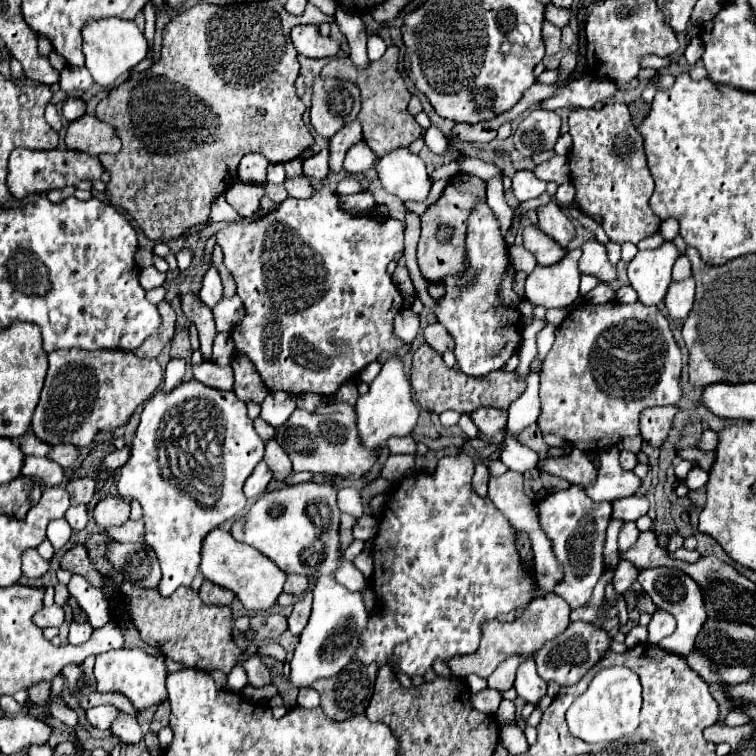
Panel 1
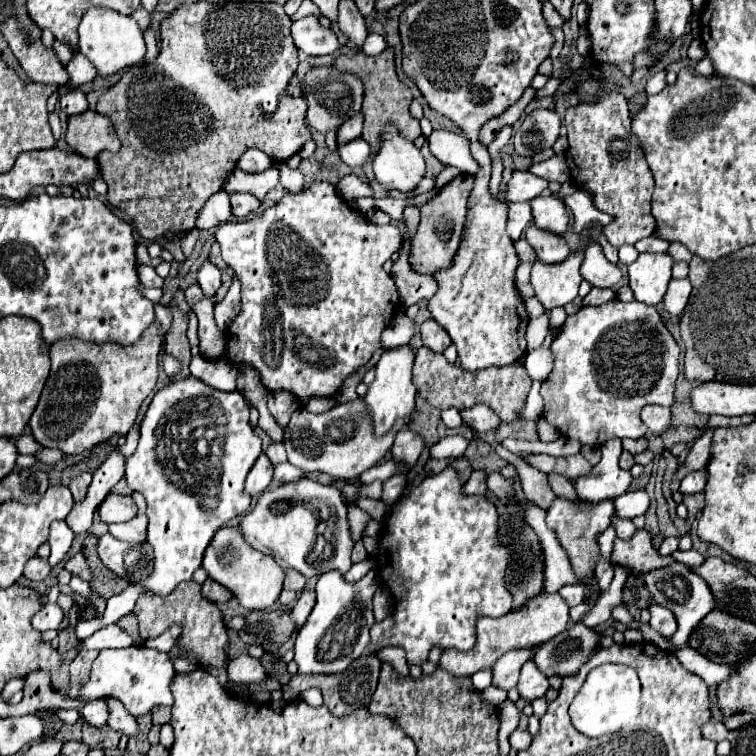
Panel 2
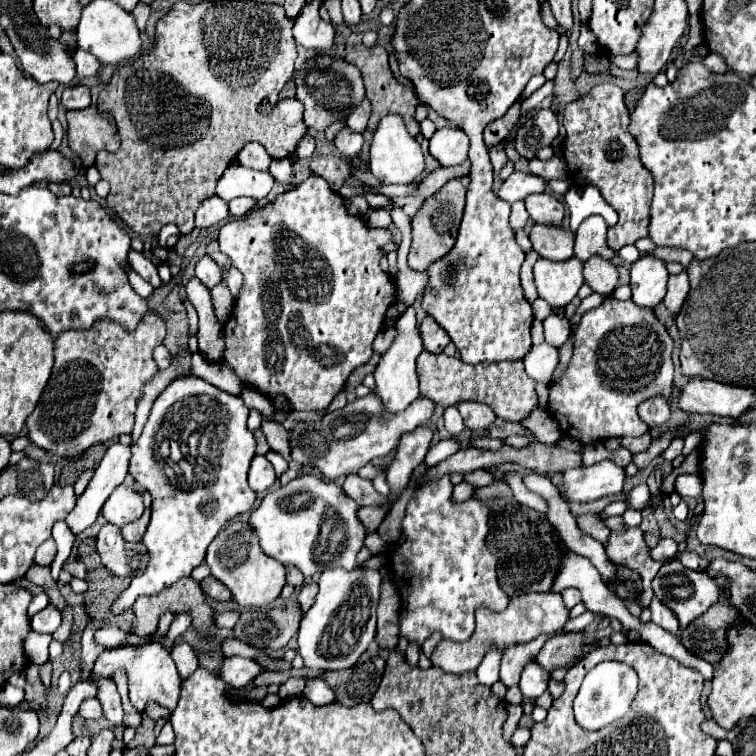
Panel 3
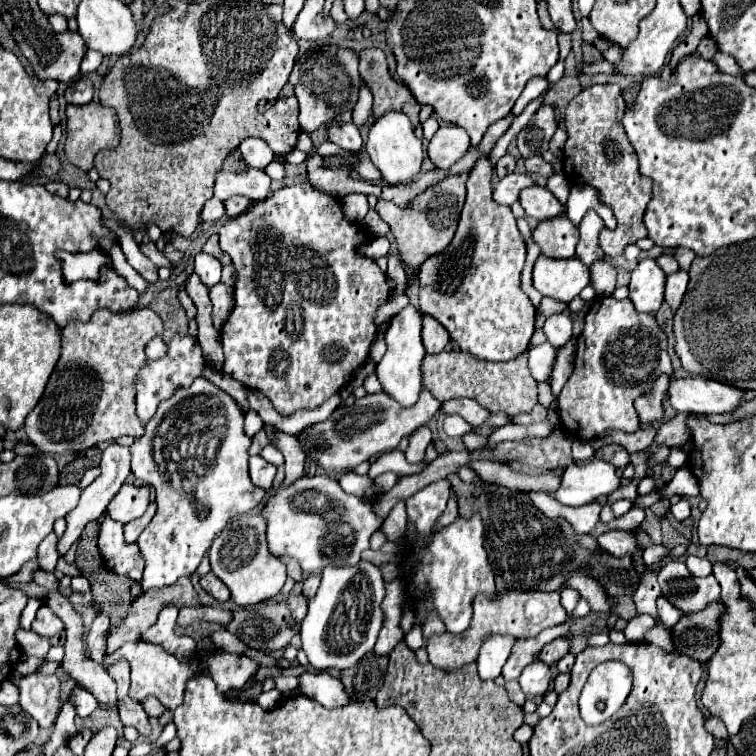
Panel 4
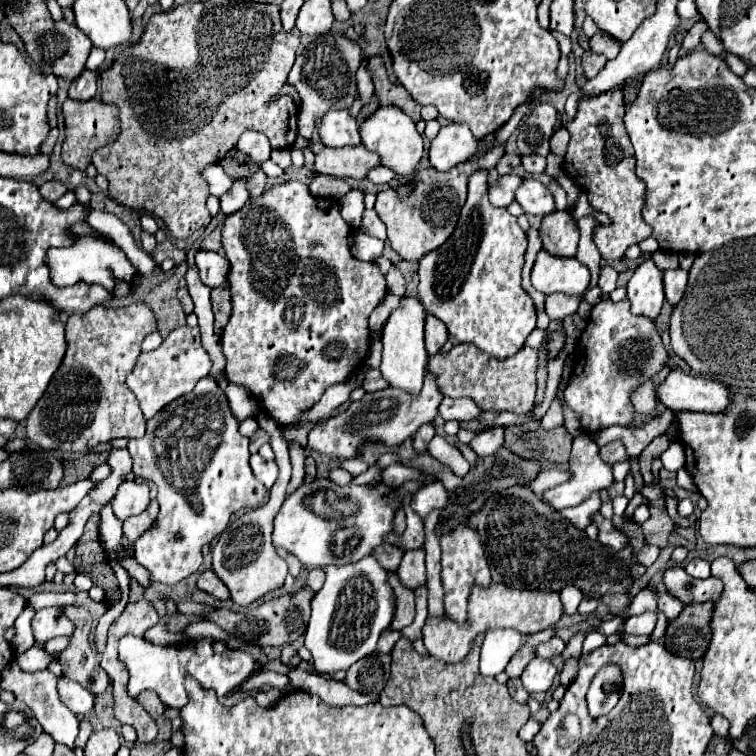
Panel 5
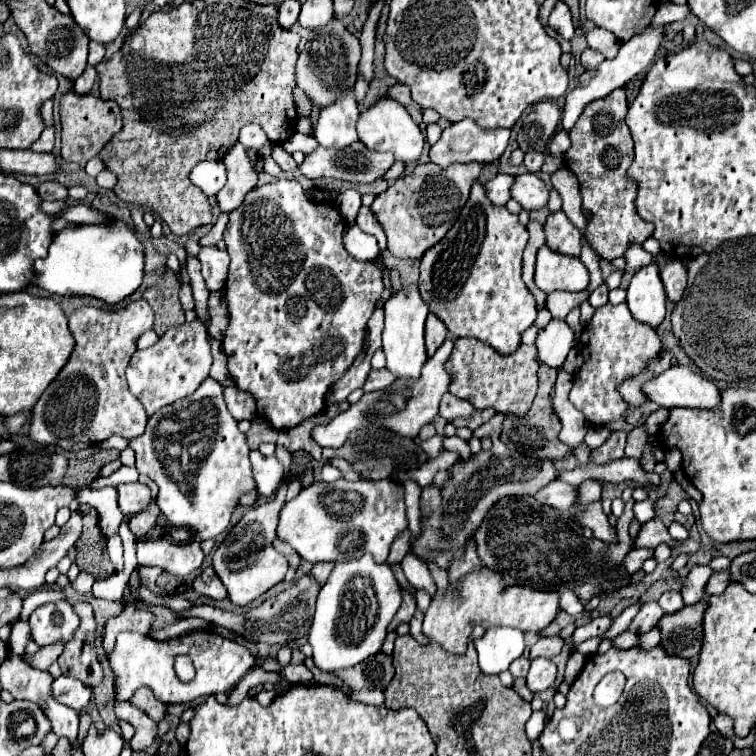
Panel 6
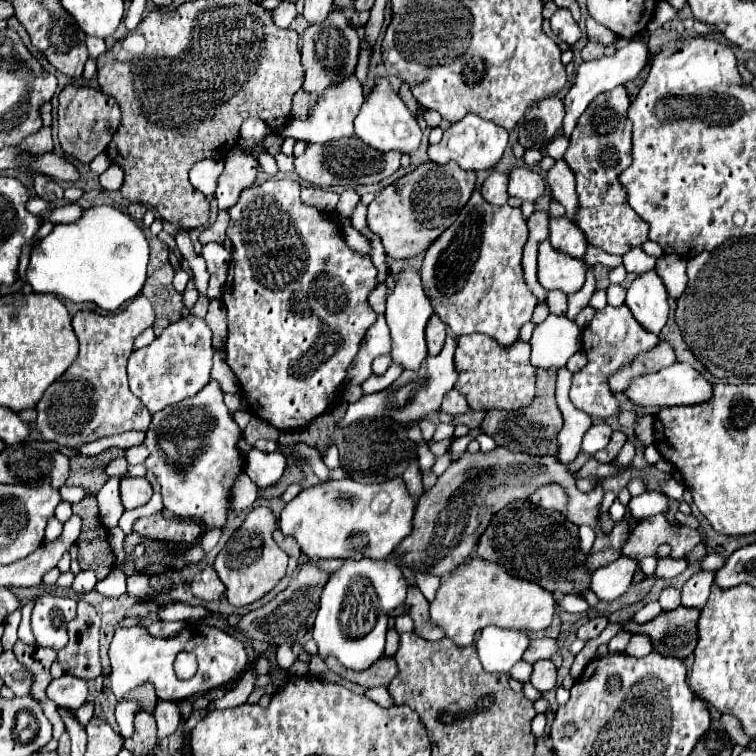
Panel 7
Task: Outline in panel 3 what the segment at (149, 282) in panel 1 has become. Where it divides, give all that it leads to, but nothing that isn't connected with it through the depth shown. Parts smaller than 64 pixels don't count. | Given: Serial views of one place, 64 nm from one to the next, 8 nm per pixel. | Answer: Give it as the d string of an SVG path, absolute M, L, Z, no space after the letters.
M130 248L130 266L132 266L144 280L148 280L154 288L162 284L162 282L160 282L160 276L158 276L156 264L154 264L152 260L148 260L144 254L136 252L134 248Z

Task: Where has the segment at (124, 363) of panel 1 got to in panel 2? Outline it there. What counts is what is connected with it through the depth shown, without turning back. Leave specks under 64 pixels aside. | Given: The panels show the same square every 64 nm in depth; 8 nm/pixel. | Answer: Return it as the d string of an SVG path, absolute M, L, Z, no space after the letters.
M154 320L132 346L116 342L92 344L86 340L60 340L52 344L52 370L28 422L36 442L44 448L56 448L66 456L74 456L110 440L114 434L126 436L136 420L140 404L156 386L162 340L164 332L160 322Z

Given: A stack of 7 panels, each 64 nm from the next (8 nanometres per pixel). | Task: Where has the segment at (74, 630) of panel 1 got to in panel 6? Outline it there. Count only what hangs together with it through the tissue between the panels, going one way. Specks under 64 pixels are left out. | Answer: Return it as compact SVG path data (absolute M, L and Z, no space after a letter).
M208 378L192 396L164 406L150 416L146 432L130 442L130 448L136 450L138 472L148 474L160 488L156 502L168 526L190 526L194 532L186 544L174 544L166 538L138 542L138 564L142 566L160 566L172 576L188 576L198 570L204 560L200 542L218 536L228 526L240 494L256 488L246 436L226 410L222 390L216 380Z

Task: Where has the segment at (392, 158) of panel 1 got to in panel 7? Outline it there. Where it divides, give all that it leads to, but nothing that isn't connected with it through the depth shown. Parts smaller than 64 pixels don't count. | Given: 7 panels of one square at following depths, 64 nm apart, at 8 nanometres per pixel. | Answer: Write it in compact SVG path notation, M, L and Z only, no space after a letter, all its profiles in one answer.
M376 78L372 92L364 100L362 110L354 120L354 133L372 148L400 148L404 154L414 154L422 140L422 130L416 124L412 112L400 100L398 92L392 90L386 78Z

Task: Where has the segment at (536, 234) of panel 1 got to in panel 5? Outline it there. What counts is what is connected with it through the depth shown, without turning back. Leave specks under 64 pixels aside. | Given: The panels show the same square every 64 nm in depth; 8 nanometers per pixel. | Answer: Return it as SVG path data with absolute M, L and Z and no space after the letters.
M550 212L550 216L544 216L540 234L546 252L554 256L576 256L580 234L568 212Z

